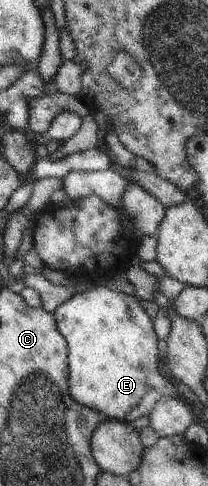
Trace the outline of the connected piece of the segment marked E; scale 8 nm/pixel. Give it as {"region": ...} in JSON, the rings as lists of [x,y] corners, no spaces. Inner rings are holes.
{"region":[[[103,283],[101,286],[98,286],[93,290],[74,294],[67,302],[65,302],[65,304],[62,304],[57,310],[55,310],[54,317],[58,331],[65,337],[68,344],[69,392],[79,404],[105,413],[108,418],[111,417],[133,423],[135,420],[139,420],[142,416],[149,416],[157,402],[169,394],[171,383],[159,373],[158,366],[160,358],[159,348],[157,347],[157,342],[159,342],[159,340],[153,329],[153,319],[147,315],[142,301],[135,296],[123,293],[123,291],[116,292],[115,290],[111,290]]]}

